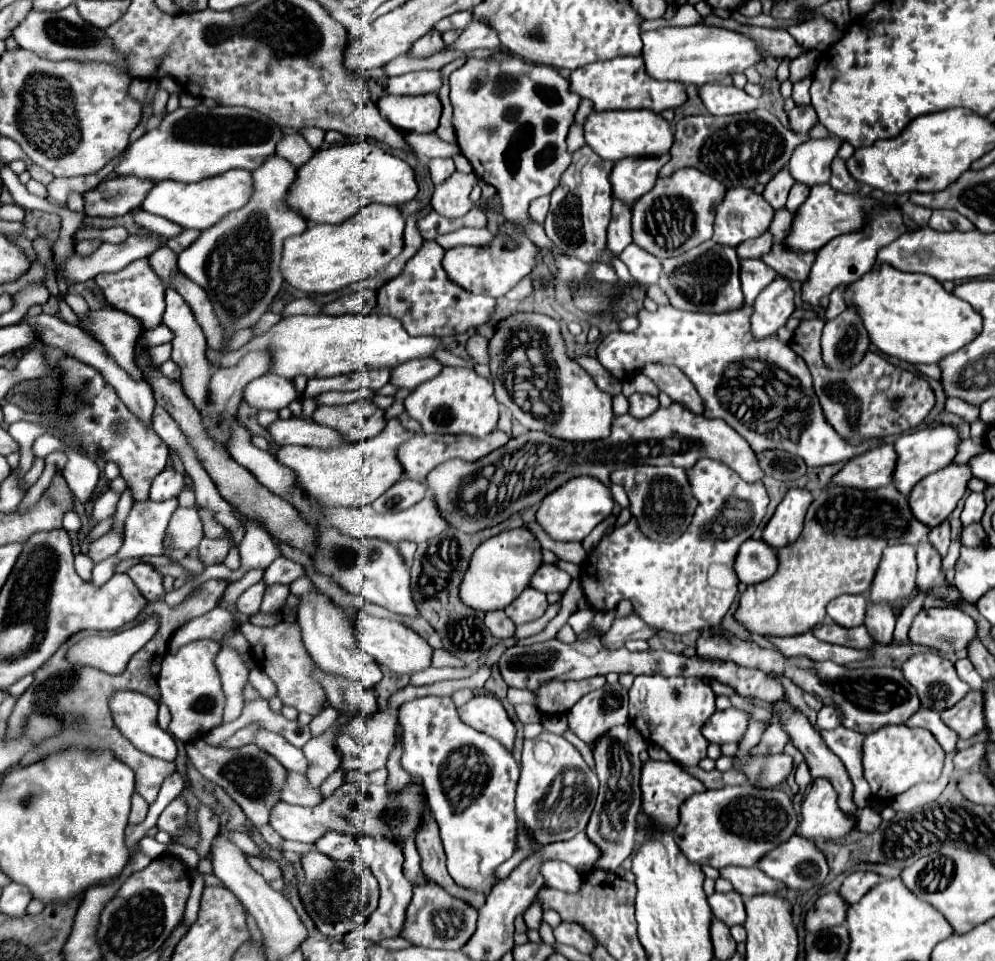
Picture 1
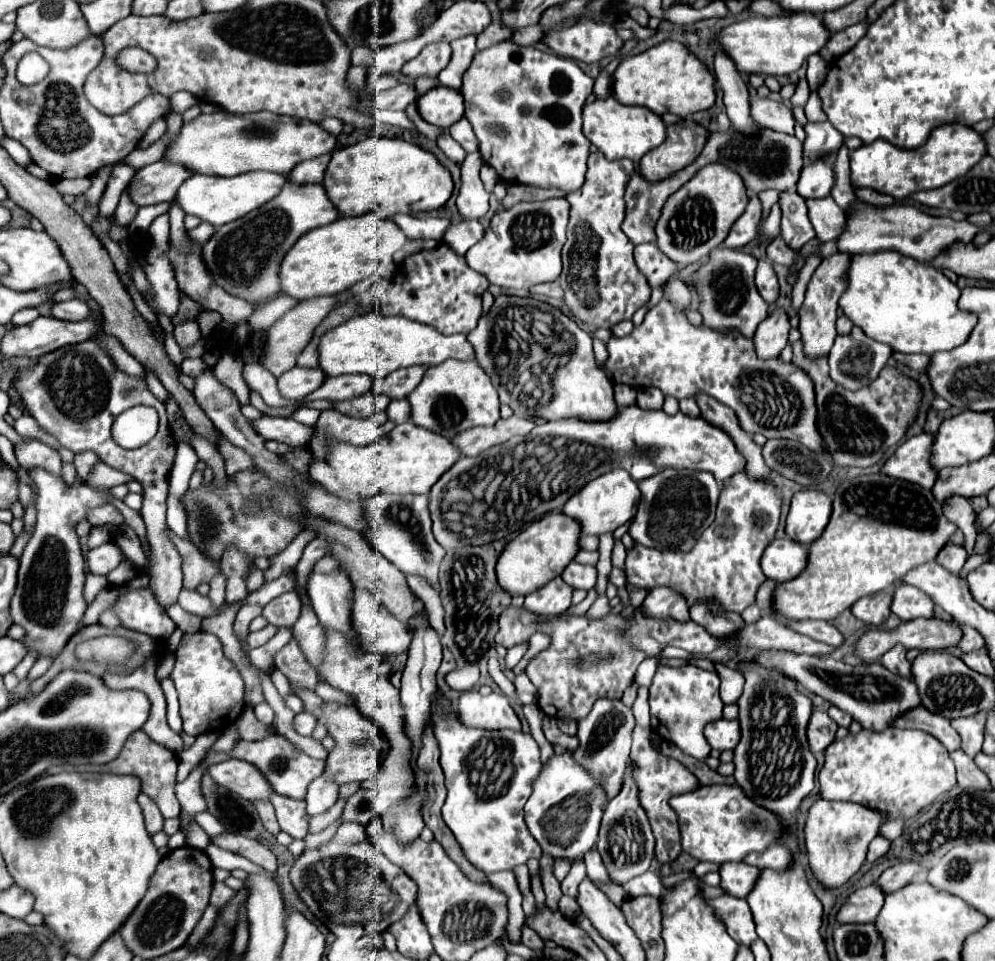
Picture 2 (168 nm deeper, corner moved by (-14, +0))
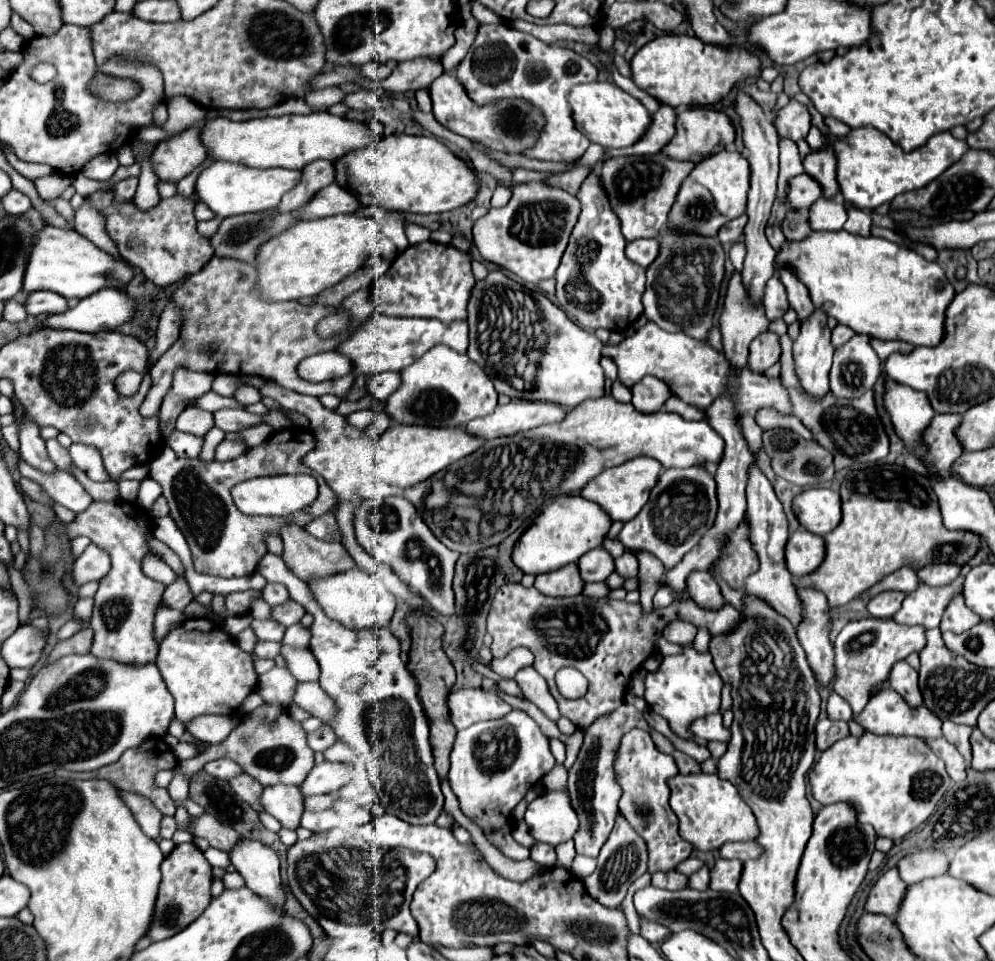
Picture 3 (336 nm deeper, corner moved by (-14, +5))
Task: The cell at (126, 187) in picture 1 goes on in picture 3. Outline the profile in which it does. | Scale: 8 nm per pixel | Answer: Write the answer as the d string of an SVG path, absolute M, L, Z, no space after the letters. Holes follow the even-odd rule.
M188 128L168 140L162 140L152 156L154 172L160 180L178 182L196 166L206 160L206 148L202 148L200 128Z

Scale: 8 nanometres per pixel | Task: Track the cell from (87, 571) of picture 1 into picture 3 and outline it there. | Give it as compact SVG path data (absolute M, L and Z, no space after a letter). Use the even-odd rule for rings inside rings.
M82 598L82 600L78 600L76 602L76 606L74 606L74 620L78 620L78 622L88 622L90 620L90 612L92 612L92 598Z

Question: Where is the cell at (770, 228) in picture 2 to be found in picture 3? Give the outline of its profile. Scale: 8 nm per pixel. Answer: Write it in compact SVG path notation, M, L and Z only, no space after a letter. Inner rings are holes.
M780 140L780 178L778 178L778 196L784 198L788 178L802 174L802 160L798 156L798 146L794 140Z

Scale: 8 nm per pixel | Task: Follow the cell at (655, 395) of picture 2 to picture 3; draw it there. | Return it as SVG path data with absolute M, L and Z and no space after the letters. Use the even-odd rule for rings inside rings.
M644 376L630 390L632 390L634 408L638 408L638 412L646 412L646 414L662 410L666 398L670 396L670 388L656 376Z

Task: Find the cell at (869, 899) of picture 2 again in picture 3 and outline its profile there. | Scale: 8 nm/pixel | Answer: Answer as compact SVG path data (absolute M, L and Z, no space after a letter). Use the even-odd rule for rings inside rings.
M898 868L888 870L870 890L868 902L866 902L866 910L872 914L886 914L890 918L896 916L904 894L906 894L908 884L902 882Z

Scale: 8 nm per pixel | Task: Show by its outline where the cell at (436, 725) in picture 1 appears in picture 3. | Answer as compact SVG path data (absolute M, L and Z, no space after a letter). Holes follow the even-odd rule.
M512 710L502 718L476 722L456 734L448 780L458 796L460 810L486 832L506 824L512 808L554 764L550 740L540 732L538 724L526 712Z

